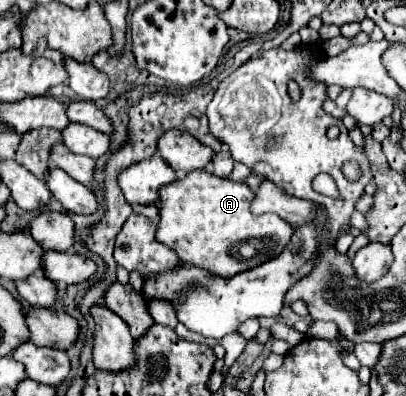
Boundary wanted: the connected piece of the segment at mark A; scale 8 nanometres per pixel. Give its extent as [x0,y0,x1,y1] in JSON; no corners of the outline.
[156,170,294,278]

